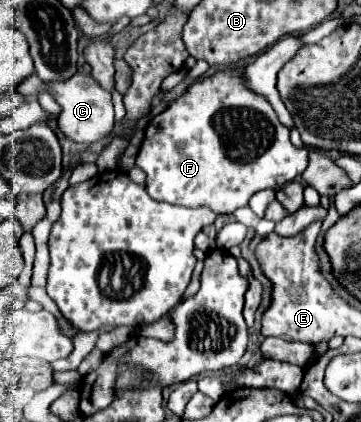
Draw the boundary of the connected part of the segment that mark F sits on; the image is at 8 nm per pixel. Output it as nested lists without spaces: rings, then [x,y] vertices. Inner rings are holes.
[[[243,64],[227,66],[211,76],[201,76],[179,100],[151,118],[135,162],[147,174],[147,194],[151,198],[185,208],[206,206],[216,214],[227,215],[246,206],[257,191],[281,188],[303,174],[309,162],[309,150],[299,150],[291,144],[289,130],[279,122],[277,112],[265,98],[259,98],[259,94],[247,90],[247,86],[239,82],[239,70],[243,70]]]

